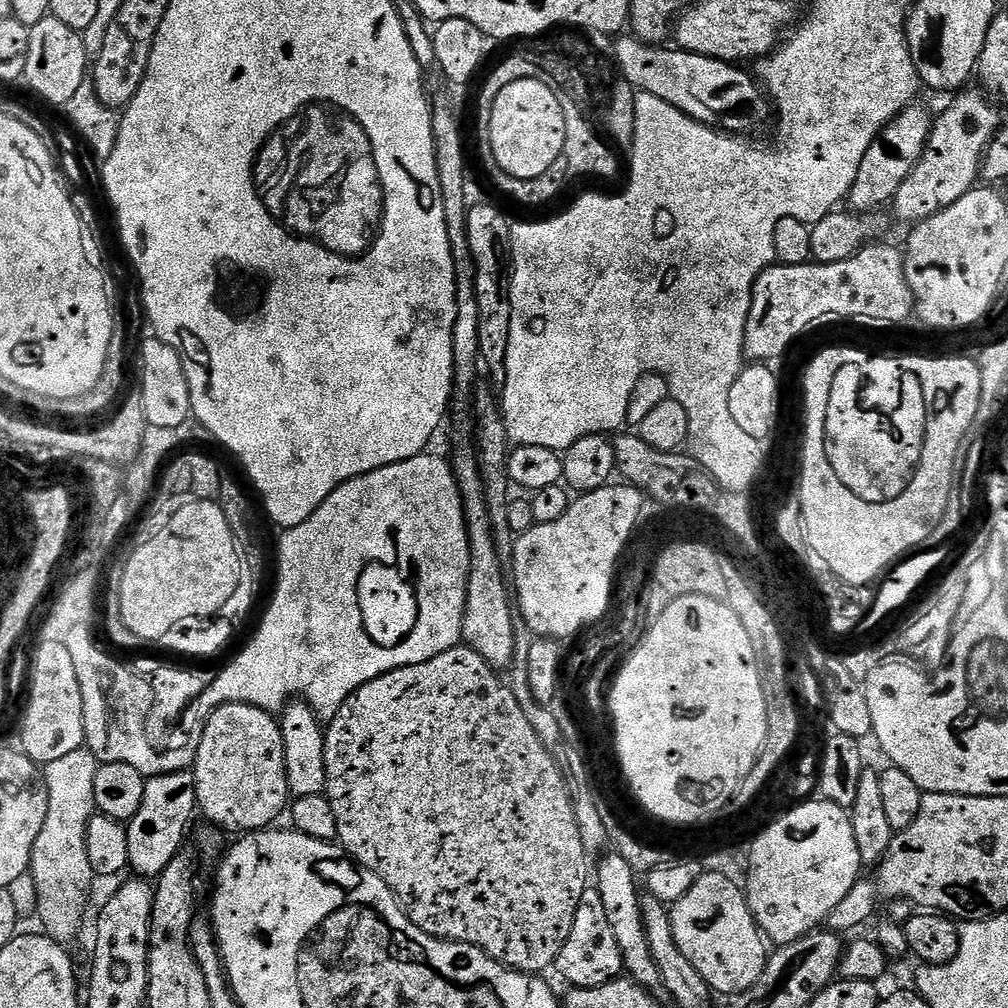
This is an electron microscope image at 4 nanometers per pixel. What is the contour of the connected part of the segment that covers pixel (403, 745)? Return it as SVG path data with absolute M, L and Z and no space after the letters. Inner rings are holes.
M457 646L430 658L430 662L399 668L366 682L357 692L350 694L350 698L346 698L346 702L338 710L336 717L327 725L324 733L324 757L326 758L326 782L328 783L326 795L330 806L334 806L334 819L338 821L338 840L343 851L359 867L378 874L378 878L382 878L382 882L390 886L390 890L400 901L401 908L412 919L414 926L418 926L426 934L437 936L439 940L457 940L460 944L472 944L475 948L481 948L490 958L494 958L507 968L514 969L515 972L544 974L547 968L551 969L555 965L562 946L566 946L566 938L570 938L570 926L574 923L574 913L578 911L578 902L582 894L590 887L590 864L588 868L590 857L582 846L582 834L578 834L578 822L574 818L572 809L572 795L568 793L568 784L564 780L564 775L560 773L556 759L546 750L546 746L542 746L538 734L534 734L534 726L530 726L526 714L522 714L522 706L518 706L518 698L514 698L514 694L502 679L501 673L491 668L482 658L482 654L478 654L467 646Z

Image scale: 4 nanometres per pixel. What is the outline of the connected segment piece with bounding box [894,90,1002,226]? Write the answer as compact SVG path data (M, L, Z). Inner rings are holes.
M961 91L953 99L957 100L940 117L935 117L932 132L928 135L928 145L912 165L906 182L898 186L894 209L897 218L909 220L909 225L915 226L946 210L946 206L954 206L954 202L977 187L981 179L984 151L1002 127L1001 109L983 91L968 91Z

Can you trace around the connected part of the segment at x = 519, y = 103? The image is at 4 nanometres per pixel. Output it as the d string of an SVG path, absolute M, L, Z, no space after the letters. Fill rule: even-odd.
M538 80L511 82L494 100L489 122L490 146L498 166L514 178L538 178L564 155L566 127L563 112L548 83Z

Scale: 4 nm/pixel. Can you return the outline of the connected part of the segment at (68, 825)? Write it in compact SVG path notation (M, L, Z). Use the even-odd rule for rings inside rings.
M85 746L43 769L47 782L47 812L41 833L34 842L30 880L32 876L32 888L40 899L36 908L44 923L43 935L65 946L72 946L84 924L84 907L94 881L90 858L86 855L85 836L86 826L96 812L94 778L99 765L96 755Z

